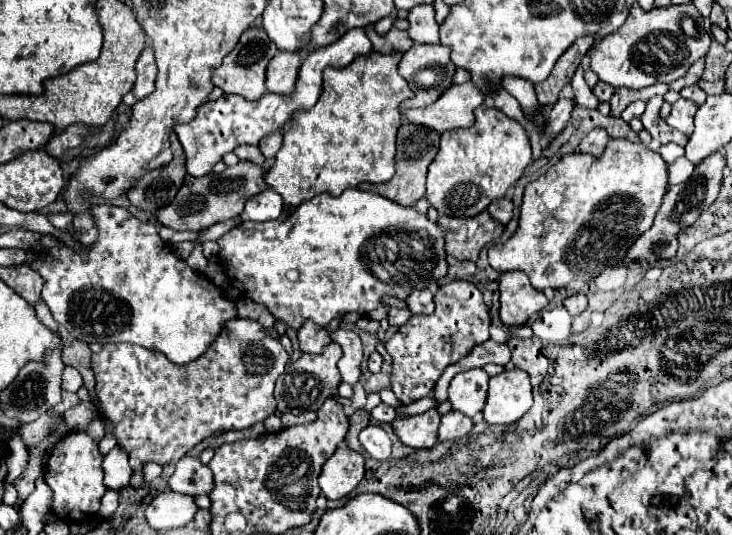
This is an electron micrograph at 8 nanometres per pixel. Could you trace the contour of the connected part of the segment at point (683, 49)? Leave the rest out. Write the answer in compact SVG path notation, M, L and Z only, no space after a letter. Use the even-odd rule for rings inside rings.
M638 4L630 8L630 14L620 26L616 34L608 34L606 38L598 40L590 48L590 68L598 74L598 78L614 88L632 88L640 90L656 82L674 82L682 78L688 68L708 54L710 50L710 34L702 26L702 16L698 10L694 10L694 4L682 4L682 6L664 6L664 8L652 8L642 10ZM690 16L696 22L698 36L686 36L680 28L680 18Z

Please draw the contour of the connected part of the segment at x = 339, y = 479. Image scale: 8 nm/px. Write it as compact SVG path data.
M340 444L338 450L326 460L320 474L320 488L328 500L348 496L364 478L364 456Z

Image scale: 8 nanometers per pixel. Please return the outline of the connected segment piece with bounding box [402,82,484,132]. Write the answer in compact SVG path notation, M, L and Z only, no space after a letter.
M472 82L450 86L434 104L426 108L406 110L402 116L418 126L444 132L450 128L470 128L474 124L474 108L484 100L482 92Z

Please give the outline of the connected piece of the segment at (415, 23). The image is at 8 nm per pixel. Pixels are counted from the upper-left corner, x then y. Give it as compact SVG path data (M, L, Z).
M414 6L414 10L410 10L408 34L416 44L438 44L438 22L434 16L434 6Z

